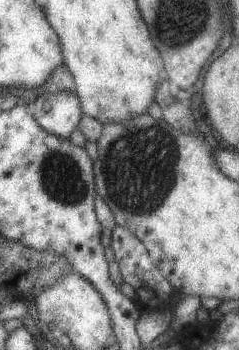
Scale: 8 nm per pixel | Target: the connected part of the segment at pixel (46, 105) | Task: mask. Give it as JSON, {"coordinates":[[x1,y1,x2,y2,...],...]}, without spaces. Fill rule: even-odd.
{"coordinates":[[70,91,38,94,30,110,40,129,62,139,68,139,82,119,78,96]]}

